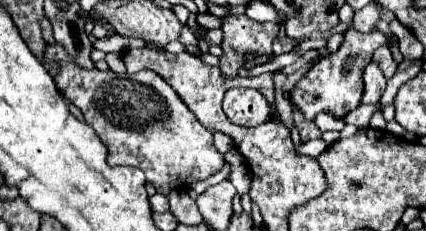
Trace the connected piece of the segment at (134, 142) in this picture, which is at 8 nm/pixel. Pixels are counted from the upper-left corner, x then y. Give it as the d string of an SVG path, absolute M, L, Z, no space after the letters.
M58 43L48 45L46 61L52 65L54 61L62 63L62 73L56 77L58 89L84 113L88 125L94 127L98 137L108 145L108 163L110 165L130 165L138 167L146 173L146 181L156 187L158 193L168 195L172 189L180 189L190 183L198 183L208 179L210 175L222 169L222 153L216 149L212 133L196 119L196 115L180 101L176 91L152 71L138 71L138 73L114 73L114 71L84 71L68 57L66 49Z

